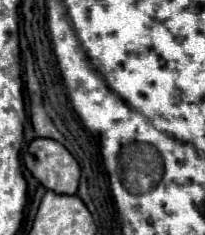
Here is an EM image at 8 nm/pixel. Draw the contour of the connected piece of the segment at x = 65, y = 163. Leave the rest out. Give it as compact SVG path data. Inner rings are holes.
M34 139L24 153L24 165L46 189L58 195L74 195L78 189L78 161L54 139Z

